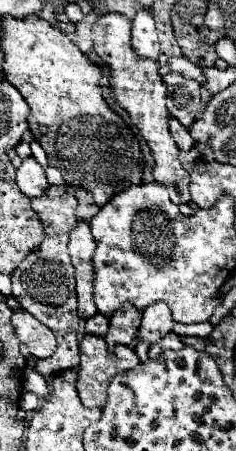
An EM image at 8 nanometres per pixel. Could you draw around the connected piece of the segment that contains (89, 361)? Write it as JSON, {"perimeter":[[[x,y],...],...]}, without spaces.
{"perimeter":[[[86,334],[86,336],[82,338],[82,342],[80,342],[80,356],[82,356],[82,362],[80,362],[80,370],[78,370],[76,390],[78,390],[80,402],[82,402],[86,408],[104,408],[104,404],[106,404],[106,388],[108,388],[110,378],[112,378],[114,374],[132,370],[134,366],[140,364],[140,358],[136,356],[136,352],[134,352],[132,348],[118,344],[118,348],[108,350],[104,338],[100,338],[100,336],[90,336],[90,334]]]}

